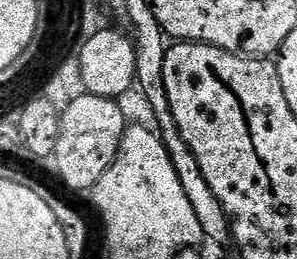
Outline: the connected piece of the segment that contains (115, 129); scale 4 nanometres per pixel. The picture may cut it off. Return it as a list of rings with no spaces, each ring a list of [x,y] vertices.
[[[83,92],[60,114],[52,160],[70,189],[95,189],[98,180],[116,159],[122,136],[128,127],[128,120],[120,105],[121,103],[115,99]]]

